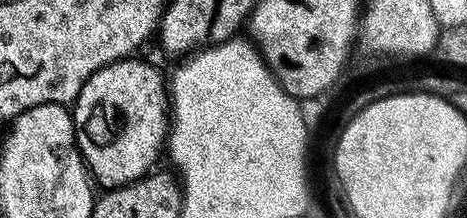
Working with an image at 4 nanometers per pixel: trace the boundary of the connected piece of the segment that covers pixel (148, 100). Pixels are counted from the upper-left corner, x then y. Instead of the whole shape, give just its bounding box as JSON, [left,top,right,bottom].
[72,58,169,190]

